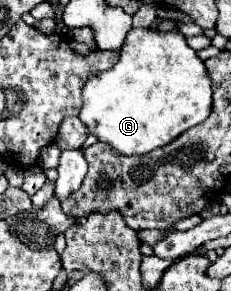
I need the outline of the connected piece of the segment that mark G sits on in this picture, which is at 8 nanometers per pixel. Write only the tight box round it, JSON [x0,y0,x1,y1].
[78,29,212,155]

